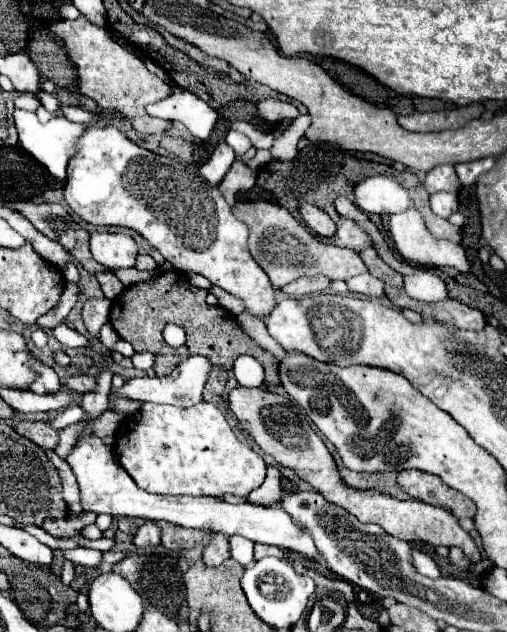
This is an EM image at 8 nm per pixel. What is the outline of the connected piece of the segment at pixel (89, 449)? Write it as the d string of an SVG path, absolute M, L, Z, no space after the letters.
M82 435L78 445L68 455L66 461L72 467L76 479L80 481L80 497L82 497L84 511L140 517L140 519L152 519L152 521L168 521L168 523L188 527L188 529L224 533L226 537L242 535L254 543L266 543L266 545L276 545L282 549L298 551L298 553L306 555L308 559L320 557L310 535L306 531L302 531L282 507L268 507L266 509L266 507L258 507L252 503L232 505L232 503L226 503L226 501L214 499L214 497L188 497L188 495L158 497L158 495L146 493L118 465L112 447L104 445L98 437Z

